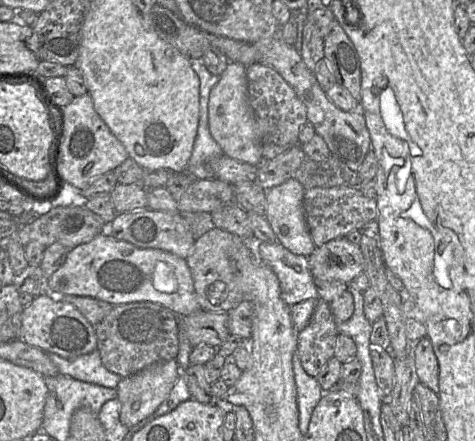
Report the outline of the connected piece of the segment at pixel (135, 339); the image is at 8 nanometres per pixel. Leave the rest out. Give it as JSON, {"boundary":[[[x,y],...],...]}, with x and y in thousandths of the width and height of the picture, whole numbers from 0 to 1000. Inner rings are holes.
{"boundary":[[[312,683],[238,692],[200,741],[204,794],[232,844],[269,855],[322,825],[371,814],[377,796],[375,717]]]}

